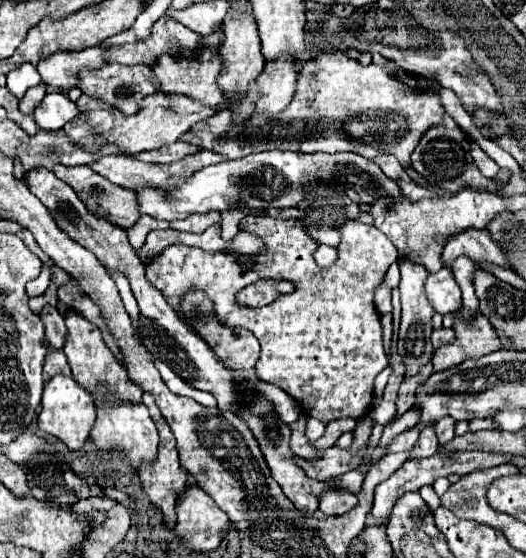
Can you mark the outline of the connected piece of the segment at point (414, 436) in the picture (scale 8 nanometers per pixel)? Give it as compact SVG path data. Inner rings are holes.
M416 428L416 430L408 430L408 432L398 434L398 436L390 442L390 446L386 448L386 454L390 454L390 452L404 452L404 450L410 450L410 448L416 444L416 440L418 440L420 430L422 430L422 428Z

